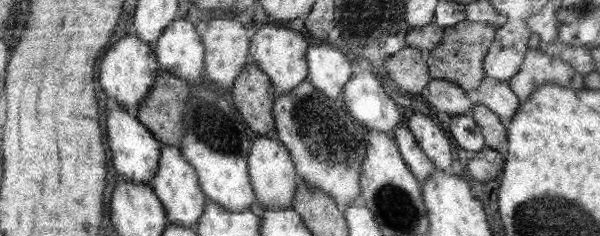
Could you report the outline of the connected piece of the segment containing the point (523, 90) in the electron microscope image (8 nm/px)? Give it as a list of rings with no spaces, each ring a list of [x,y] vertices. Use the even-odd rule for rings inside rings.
[[[528,49],[520,71],[507,86],[520,99],[527,99],[543,85],[559,85],[568,89],[584,89],[584,77],[561,58],[551,57],[538,49]]]

